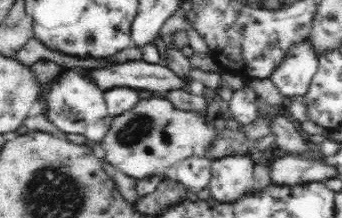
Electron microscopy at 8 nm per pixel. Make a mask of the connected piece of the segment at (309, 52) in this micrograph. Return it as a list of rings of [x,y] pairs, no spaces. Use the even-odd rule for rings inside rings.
[[[309,40],[305,41],[288,53],[285,62],[271,73],[269,79],[282,95],[300,99],[309,91],[313,76],[318,70],[318,59]]]

